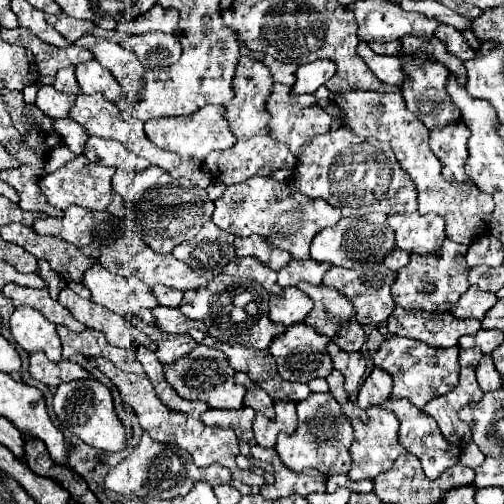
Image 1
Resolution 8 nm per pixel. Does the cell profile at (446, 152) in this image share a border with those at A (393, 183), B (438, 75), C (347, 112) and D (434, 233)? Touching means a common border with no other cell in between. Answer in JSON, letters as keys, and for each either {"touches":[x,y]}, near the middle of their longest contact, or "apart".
{"A":"apart","B":{"touches":[445,126]},"C":{"touches":[441,163]},"D":"apart"}

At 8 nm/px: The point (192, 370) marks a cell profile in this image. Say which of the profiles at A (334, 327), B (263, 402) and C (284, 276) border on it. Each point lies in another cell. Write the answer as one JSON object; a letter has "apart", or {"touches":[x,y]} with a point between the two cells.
{"A":"apart","B":{"touches":[241,386]},"C":"apart"}

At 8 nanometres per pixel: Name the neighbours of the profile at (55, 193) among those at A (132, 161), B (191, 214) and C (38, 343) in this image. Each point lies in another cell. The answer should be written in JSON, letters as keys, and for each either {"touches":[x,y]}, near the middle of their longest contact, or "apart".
{"A":{"touches":[97,162]},"B":{"touches":[117,192]},"C":"apart"}

